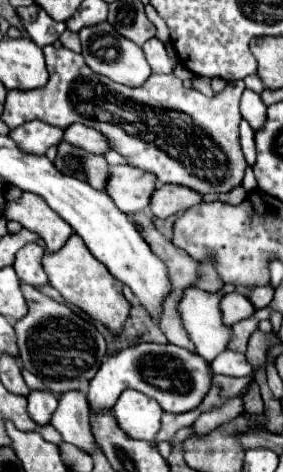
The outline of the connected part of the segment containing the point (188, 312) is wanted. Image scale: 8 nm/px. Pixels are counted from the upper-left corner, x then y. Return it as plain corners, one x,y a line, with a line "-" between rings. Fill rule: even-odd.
225,284
217,292
207,292
207,290
199,290
197,286
187,286
183,290
183,296
181,296
179,304
177,304
177,312
179,312
179,318
183,322
183,328
185,328
187,336
189,336
189,340
195,344
197,354
201,354
207,362
213,362
213,358
217,354
221,354
231,342
233,328
223,322
219,304
221,304
221,298
225,294
235,291
235,289
236,287
233,284

